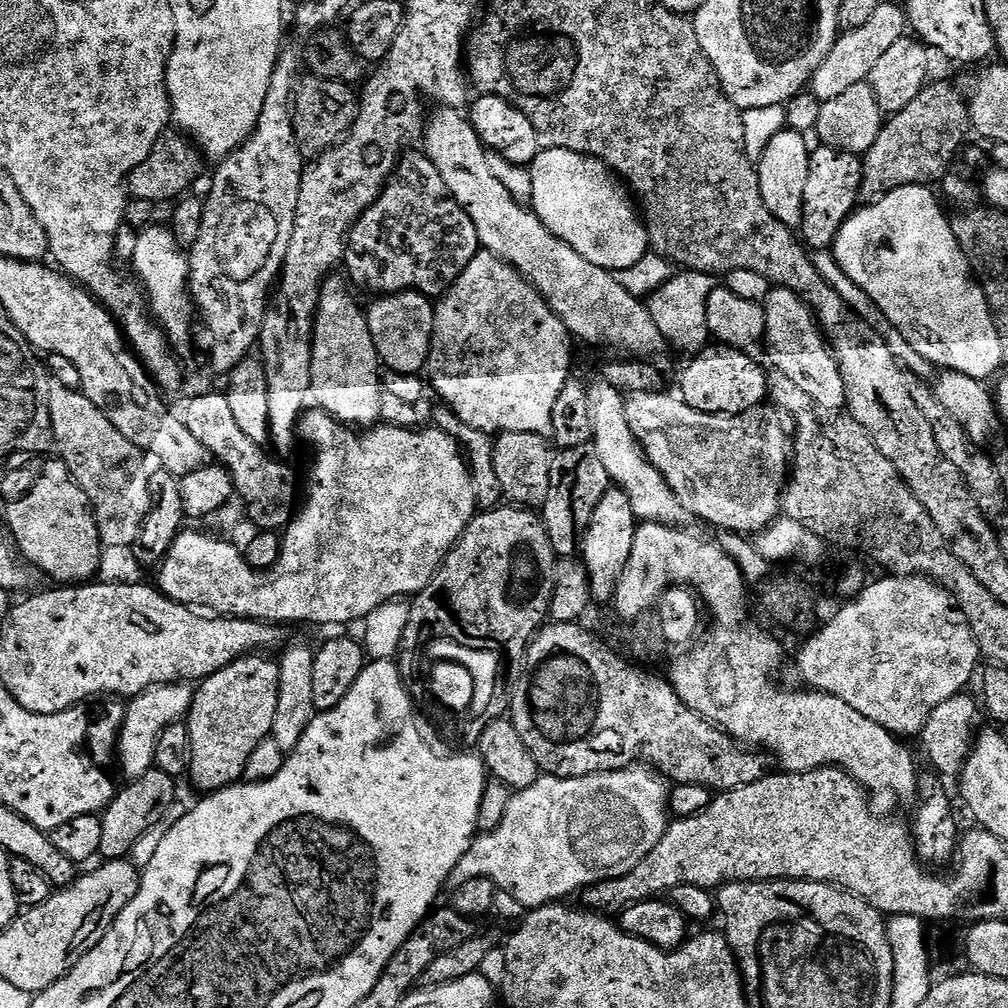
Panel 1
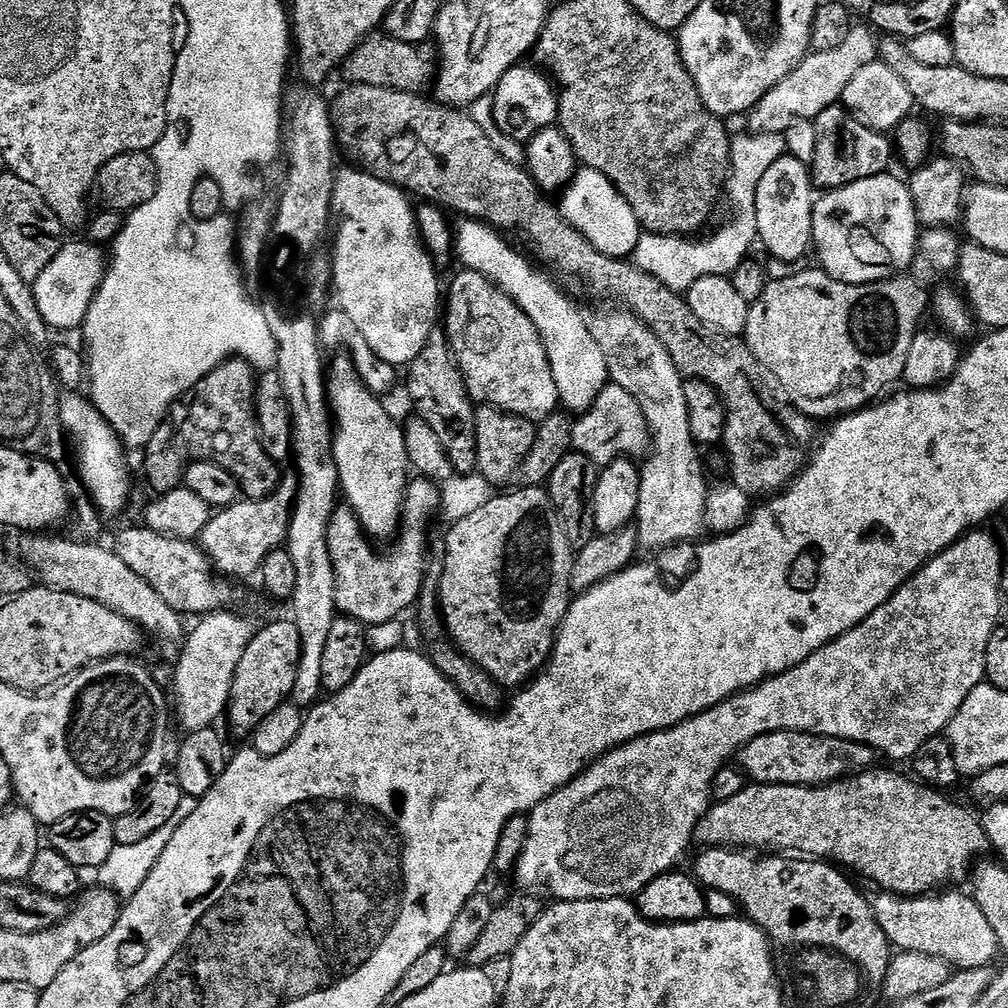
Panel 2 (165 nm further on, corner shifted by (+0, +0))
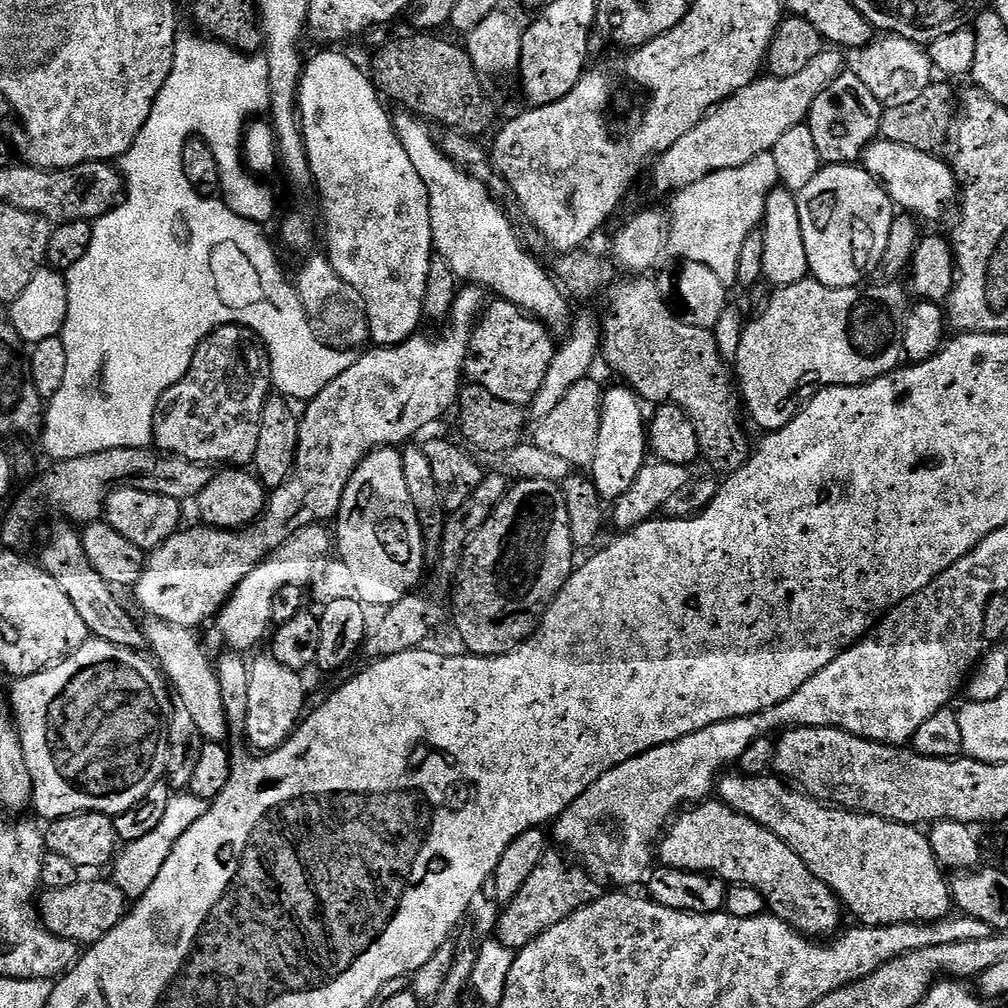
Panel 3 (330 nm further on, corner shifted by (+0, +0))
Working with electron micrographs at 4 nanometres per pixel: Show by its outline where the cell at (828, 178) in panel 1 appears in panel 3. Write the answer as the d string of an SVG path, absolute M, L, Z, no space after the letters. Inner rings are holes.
M850 70L841 72L837 80L830 82L830 86L814 98L808 111L806 125L821 165L856 164L873 140L880 136L881 115L882 105L866 86L862 86L862 78Z

